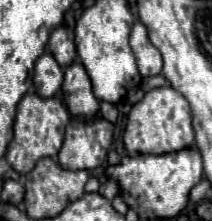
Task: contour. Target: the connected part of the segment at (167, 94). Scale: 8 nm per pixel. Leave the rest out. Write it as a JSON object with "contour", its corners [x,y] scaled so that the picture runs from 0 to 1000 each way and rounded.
{"contour":[[[764,389],[689,416],[689,434],[623,480],[585,597],[585,670],[623,697],[783,697],[896,670],[915,652],[915,579],[896,480],[877,443],[811,389]]]}

